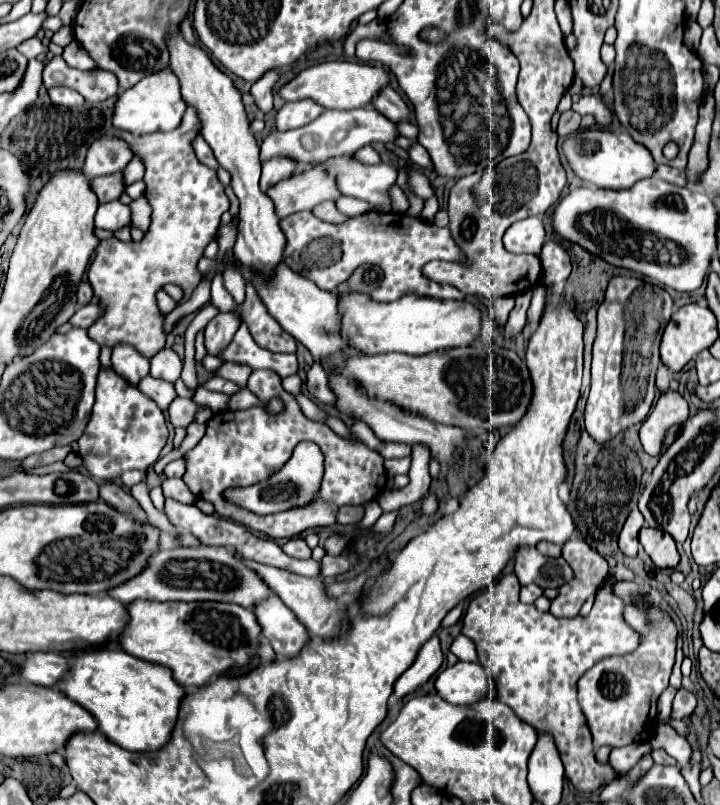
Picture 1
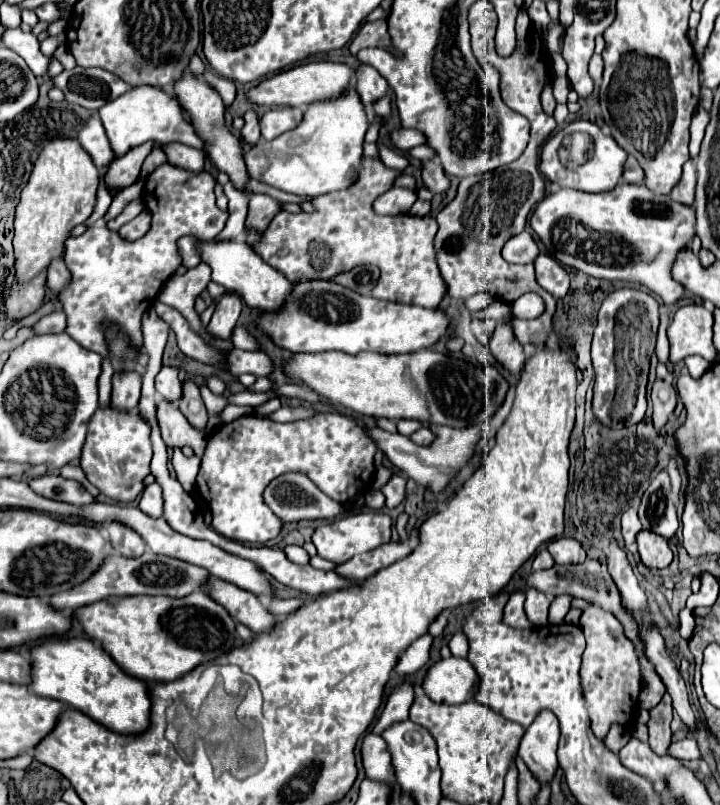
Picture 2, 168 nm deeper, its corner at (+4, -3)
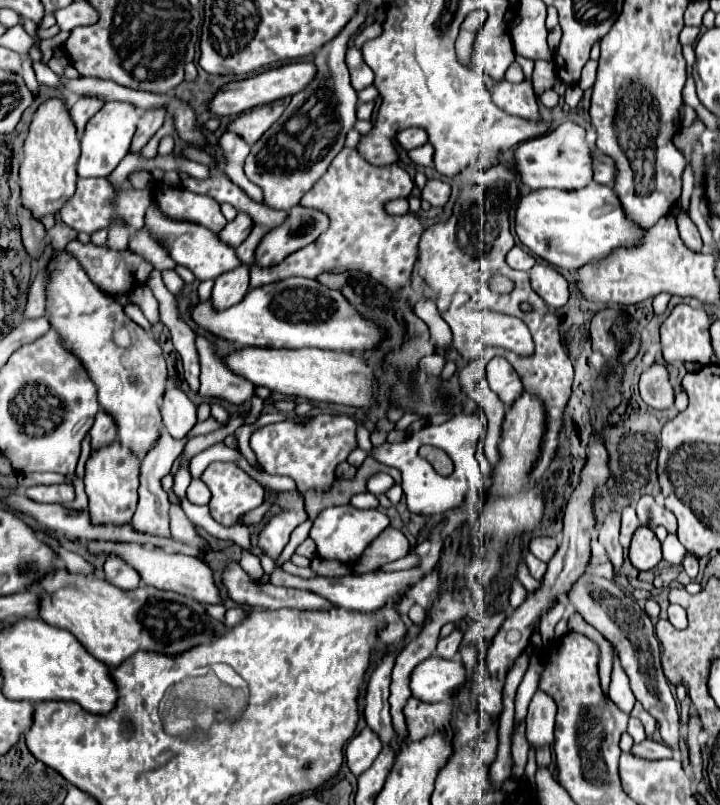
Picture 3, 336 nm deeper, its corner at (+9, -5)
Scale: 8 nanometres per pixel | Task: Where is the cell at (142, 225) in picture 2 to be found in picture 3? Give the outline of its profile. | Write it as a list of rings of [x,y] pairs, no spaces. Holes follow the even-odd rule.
[[[141,229],[137,233],[137,237],[133,237],[129,241],[129,247],[131,251],[135,251],[137,255],[141,255],[143,259],[147,259],[149,263],[153,263],[159,271],[163,269],[173,269],[175,267],[175,261],[169,257],[169,253],[161,247],[161,243],[147,233],[147,229]]]

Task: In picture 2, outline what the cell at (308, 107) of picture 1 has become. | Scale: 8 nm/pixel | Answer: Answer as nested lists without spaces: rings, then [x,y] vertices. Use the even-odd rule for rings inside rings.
[[[278,107],[278,109],[270,109],[268,113],[264,113],[264,117],[260,119],[260,129],[262,129],[262,137],[266,141],[276,139],[278,135],[294,129],[300,125],[304,113],[302,109],[296,107]]]

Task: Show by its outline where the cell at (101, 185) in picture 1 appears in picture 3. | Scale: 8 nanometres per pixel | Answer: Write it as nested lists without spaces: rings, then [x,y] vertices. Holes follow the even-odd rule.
[[[155,107],[155,109],[143,111],[137,121],[137,131],[133,135],[131,151],[141,151],[145,147],[145,143],[155,135],[155,131],[163,125],[163,119],[165,119],[165,107]]]

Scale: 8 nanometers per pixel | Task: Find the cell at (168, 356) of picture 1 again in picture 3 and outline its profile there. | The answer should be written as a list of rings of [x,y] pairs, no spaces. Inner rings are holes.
[[[167,389],[165,397],[161,401],[161,413],[163,413],[163,425],[167,433],[175,439],[185,439],[193,425],[197,423],[195,405],[181,389]]]

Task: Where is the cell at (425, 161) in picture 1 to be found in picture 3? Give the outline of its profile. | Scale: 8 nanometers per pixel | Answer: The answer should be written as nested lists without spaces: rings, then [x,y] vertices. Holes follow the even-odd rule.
[[[429,179],[427,185],[423,187],[421,199],[429,201],[433,207],[443,207],[449,201],[449,195],[451,195],[451,187],[445,181]]]

